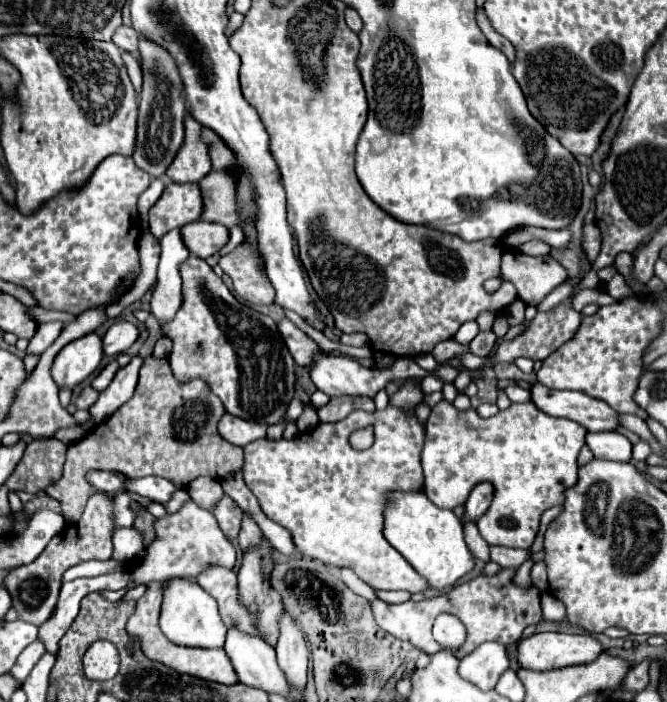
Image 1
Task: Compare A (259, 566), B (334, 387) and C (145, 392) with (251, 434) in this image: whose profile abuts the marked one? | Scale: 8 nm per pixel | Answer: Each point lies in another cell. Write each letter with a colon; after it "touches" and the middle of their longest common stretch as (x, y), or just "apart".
A: apart
B: apart
C: touches (221, 435)

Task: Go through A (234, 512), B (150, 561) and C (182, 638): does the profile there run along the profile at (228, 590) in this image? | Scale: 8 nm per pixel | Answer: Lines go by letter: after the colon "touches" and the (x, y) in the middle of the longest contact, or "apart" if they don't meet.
A: apart
B: touches (214, 565)
C: touches (215, 602)

